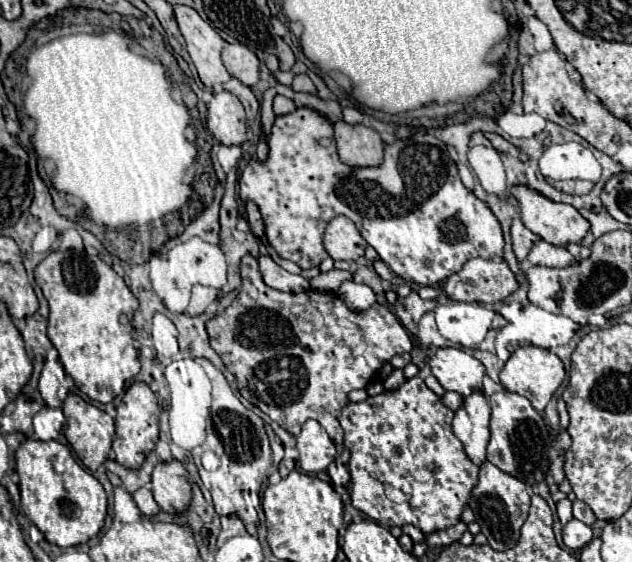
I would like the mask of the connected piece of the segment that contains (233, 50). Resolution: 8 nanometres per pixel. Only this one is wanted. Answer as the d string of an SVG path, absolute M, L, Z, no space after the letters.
M228 43L222 51L222 61L232 77L252 87L258 83L258 57L242 43Z

